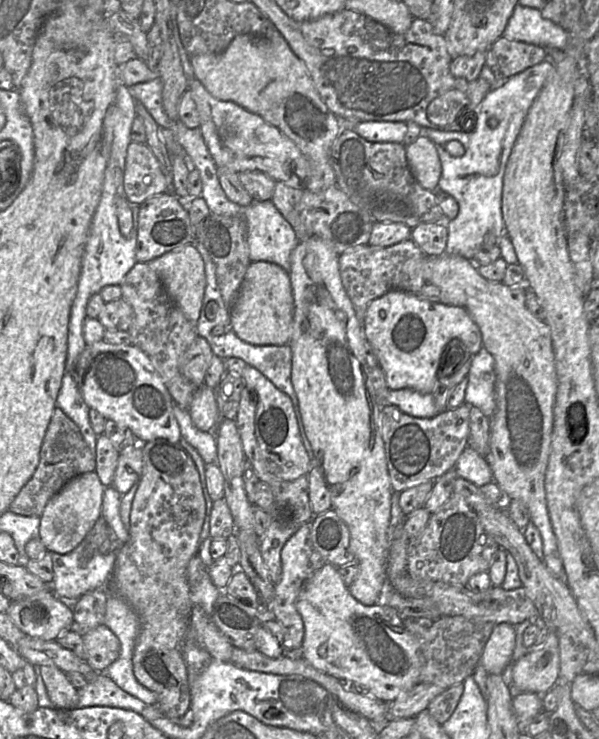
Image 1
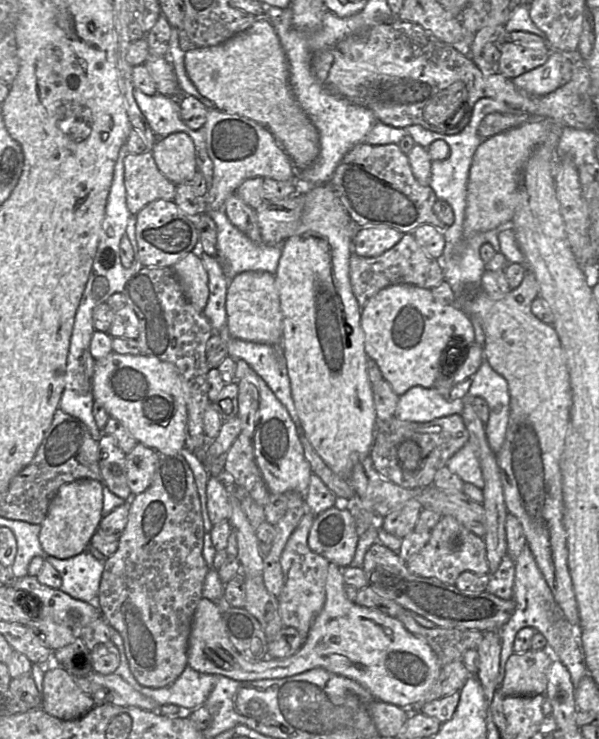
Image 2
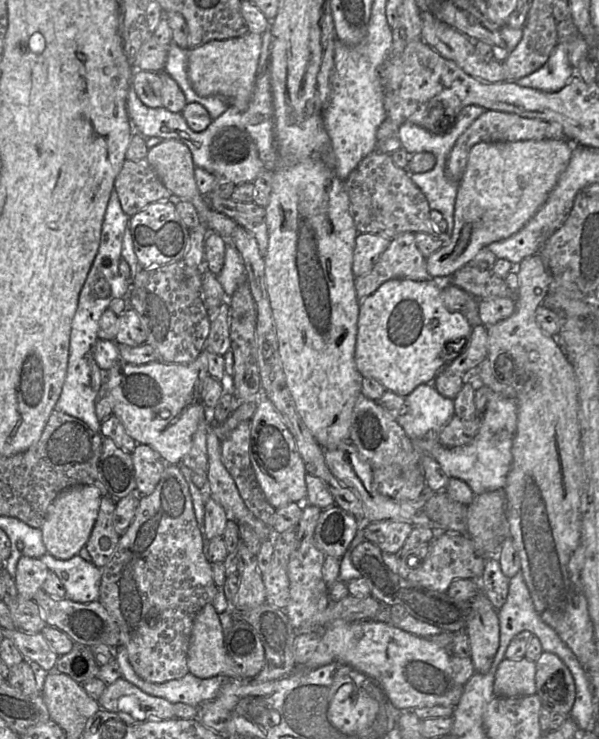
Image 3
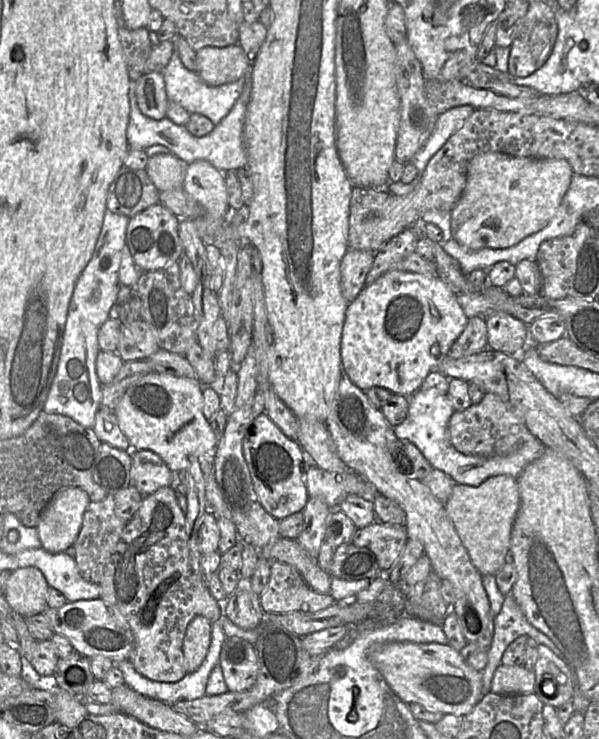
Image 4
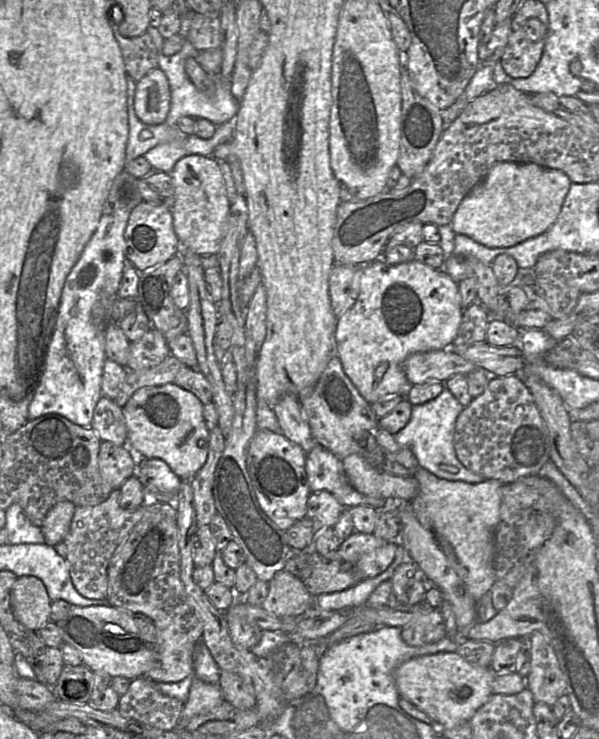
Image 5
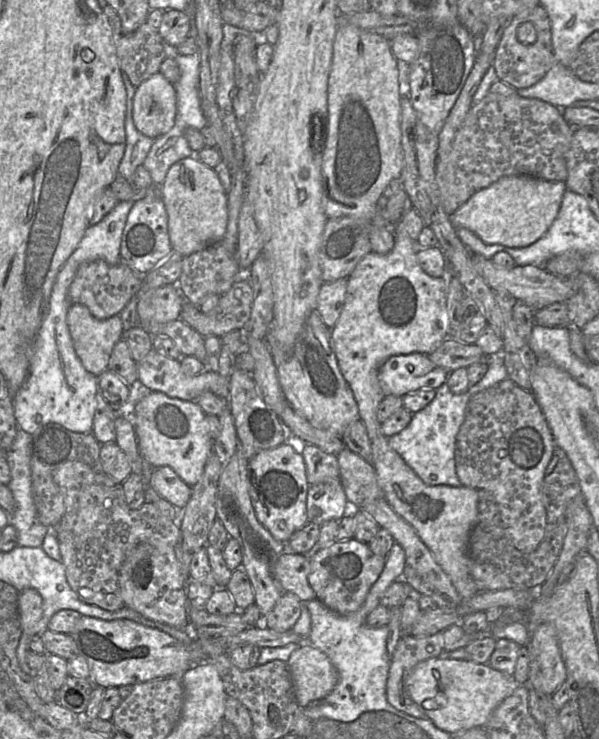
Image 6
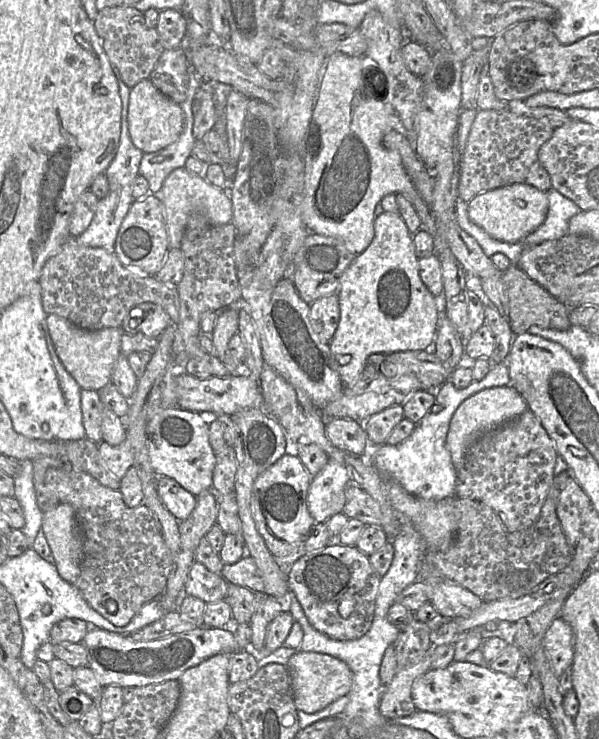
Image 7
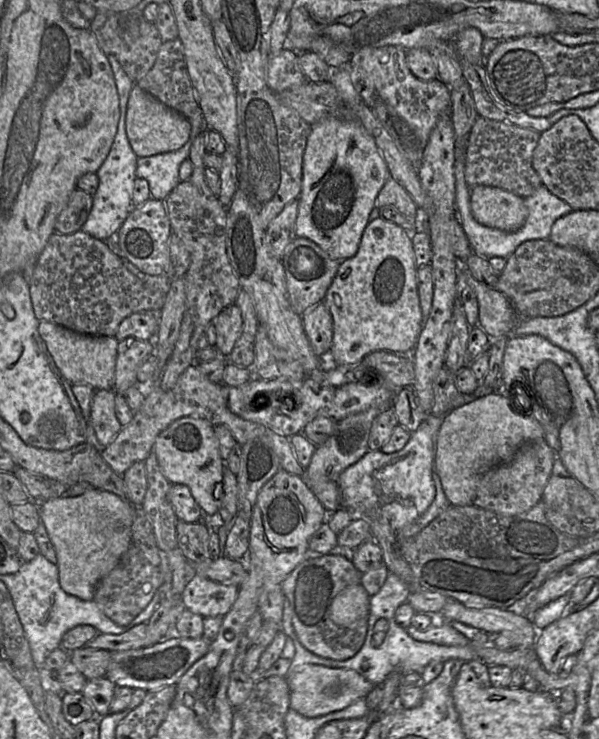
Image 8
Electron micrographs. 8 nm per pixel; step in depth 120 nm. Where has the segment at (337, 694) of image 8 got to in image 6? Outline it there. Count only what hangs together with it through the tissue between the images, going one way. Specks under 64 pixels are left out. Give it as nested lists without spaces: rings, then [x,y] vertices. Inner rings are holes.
[[[308,641],[291,653],[287,666],[300,708],[325,698],[338,682],[336,669],[327,655]]]

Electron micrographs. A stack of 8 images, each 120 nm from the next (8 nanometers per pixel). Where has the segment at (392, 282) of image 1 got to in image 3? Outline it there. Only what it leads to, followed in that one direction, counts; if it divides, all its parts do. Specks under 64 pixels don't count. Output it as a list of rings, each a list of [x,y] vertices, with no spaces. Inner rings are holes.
[[[405,232],[390,238],[389,246],[373,268],[354,279],[358,302],[373,294],[384,282],[391,279],[414,281],[432,279],[427,271],[426,258],[417,247],[415,234]]]

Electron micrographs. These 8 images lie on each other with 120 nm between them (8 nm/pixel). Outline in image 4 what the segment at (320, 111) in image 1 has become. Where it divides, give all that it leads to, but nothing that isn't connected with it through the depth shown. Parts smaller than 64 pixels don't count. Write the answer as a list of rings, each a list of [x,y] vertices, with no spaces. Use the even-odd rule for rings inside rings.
[[[238,43],[226,47],[206,46],[196,51],[196,73],[211,86],[232,83],[249,74],[249,59]]]

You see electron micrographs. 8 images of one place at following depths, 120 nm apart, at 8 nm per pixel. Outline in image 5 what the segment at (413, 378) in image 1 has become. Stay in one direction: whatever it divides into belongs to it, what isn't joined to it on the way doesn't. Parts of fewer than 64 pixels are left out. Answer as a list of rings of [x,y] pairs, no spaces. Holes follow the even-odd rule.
[[[378,259],[359,268],[354,291],[337,320],[335,343],[343,371],[361,396],[374,404],[388,394],[406,398],[413,387],[402,364],[412,354],[440,351],[453,346],[462,322],[464,308],[458,283],[442,269],[433,269],[418,260],[389,265]]]

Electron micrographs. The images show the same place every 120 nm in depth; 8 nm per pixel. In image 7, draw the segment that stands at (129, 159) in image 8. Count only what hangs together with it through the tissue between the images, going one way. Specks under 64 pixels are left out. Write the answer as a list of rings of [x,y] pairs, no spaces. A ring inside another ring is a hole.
[[[114,66],[113,71],[118,82],[122,104],[120,142],[114,159],[105,171],[105,176],[109,184],[109,192],[104,198],[99,199],[95,215],[89,227],[78,237],[76,237],[76,241],[83,246],[99,247],[106,250],[112,250],[114,252],[114,246],[120,225],[134,201],[132,196],[133,182],[139,174],[140,161],[144,153],[133,144],[129,135],[128,105],[131,88],[124,83],[119,70]]]

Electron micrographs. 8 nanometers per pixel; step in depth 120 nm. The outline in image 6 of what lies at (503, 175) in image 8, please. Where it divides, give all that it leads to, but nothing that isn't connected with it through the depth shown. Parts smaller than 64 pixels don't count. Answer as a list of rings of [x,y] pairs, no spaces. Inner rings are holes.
[[[489,92],[483,99],[479,102],[472,103],[472,106],[459,128],[453,142],[451,143],[449,150],[445,153],[445,155],[437,158],[436,169],[435,169],[435,181],[438,188],[438,197],[439,203],[441,204],[443,210],[450,217],[453,213],[460,208],[467,200],[477,191],[486,188],[499,180],[504,176],[511,175],[526,175],[531,176],[547,181],[564,181],[567,178],[567,165],[566,165],[566,157],[567,152],[570,147],[571,139],[572,139],[573,127],[570,126],[562,115],[562,109],[552,105],[550,103],[544,102],[535,98],[523,98],[518,94],[504,96],[497,93]]]

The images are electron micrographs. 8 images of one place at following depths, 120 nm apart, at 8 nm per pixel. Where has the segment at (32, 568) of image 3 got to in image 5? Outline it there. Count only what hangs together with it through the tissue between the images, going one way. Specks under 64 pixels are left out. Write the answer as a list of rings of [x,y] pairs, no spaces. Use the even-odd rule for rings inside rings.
[[[16,577],[10,592],[10,604],[15,619],[27,630],[38,631],[50,621],[51,600],[39,578]]]

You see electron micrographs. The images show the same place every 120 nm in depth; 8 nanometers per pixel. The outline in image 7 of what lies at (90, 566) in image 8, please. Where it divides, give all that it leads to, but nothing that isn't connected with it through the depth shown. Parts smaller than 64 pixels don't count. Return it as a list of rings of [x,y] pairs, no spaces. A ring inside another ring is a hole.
[[[59,503],[43,513],[43,530],[61,578],[74,584],[79,577],[83,558],[81,530],[74,509],[68,503]]]

